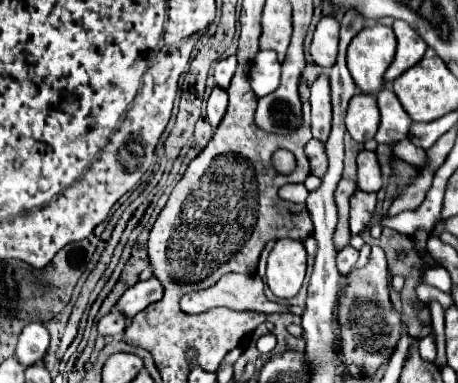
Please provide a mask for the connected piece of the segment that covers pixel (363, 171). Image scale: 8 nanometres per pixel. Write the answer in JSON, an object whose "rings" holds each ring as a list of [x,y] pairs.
{"rings":[[[362,150],[358,154],[358,188],[364,192],[378,192],[380,186],[382,178],[376,154],[370,150]]]}

